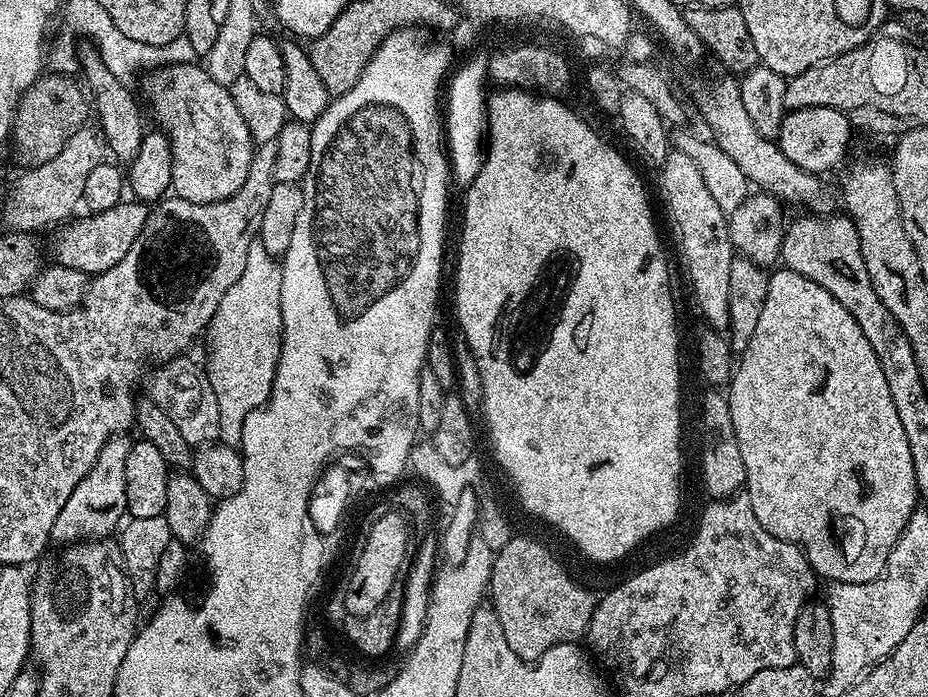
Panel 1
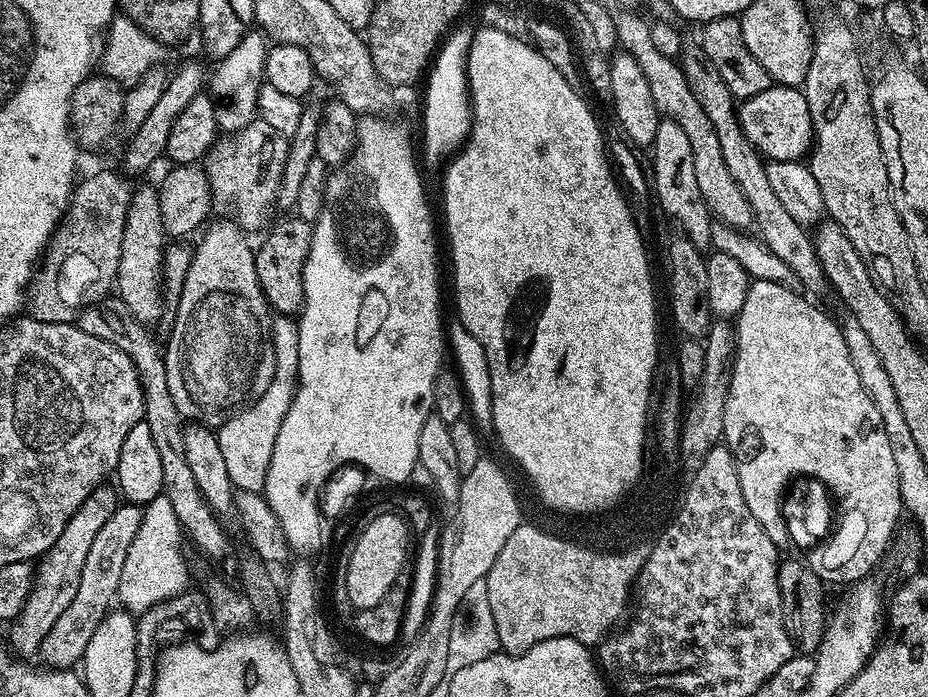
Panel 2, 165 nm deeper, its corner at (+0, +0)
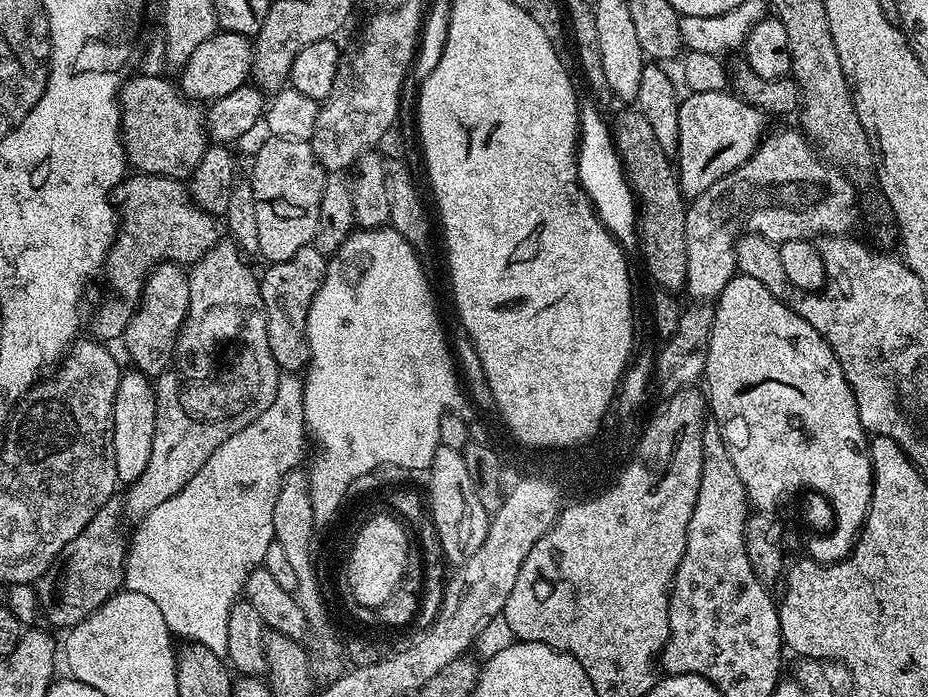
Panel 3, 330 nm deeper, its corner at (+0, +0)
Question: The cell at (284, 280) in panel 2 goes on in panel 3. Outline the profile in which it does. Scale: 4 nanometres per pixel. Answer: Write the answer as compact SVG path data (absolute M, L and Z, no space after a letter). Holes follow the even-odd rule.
M309 246L298 250L294 258L286 258L286 262L268 264L265 269L264 276L262 274L259 277L259 283L274 362L281 373L303 373L309 367L312 358L308 349L308 311L314 294L318 294L324 281L328 260L315 246Z

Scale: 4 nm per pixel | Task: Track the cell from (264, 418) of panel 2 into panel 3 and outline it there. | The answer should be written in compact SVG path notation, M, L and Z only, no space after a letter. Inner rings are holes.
M284 374L274 402L249 425L226 438L178 494L135 525L136 533L131 533L128 557L124 559L123 587L146 594L155 602L173 637L201 644L221 657L227 653L226 622L230 622L230 610L241 599L246 578L263 565L266 550L275 541L274 502L278 502L282 482L304 456L304 440L304 382L299 375Z

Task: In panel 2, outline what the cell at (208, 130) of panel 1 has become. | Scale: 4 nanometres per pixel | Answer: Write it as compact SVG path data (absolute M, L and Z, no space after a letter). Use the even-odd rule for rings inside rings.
M257 118L240 132L217 139L203 161L212 187L213 205L217 209L236 208L235 219L248 234L267 222L268 211L277 203L288 161L288 141L289 137L278 134L274 126Z

